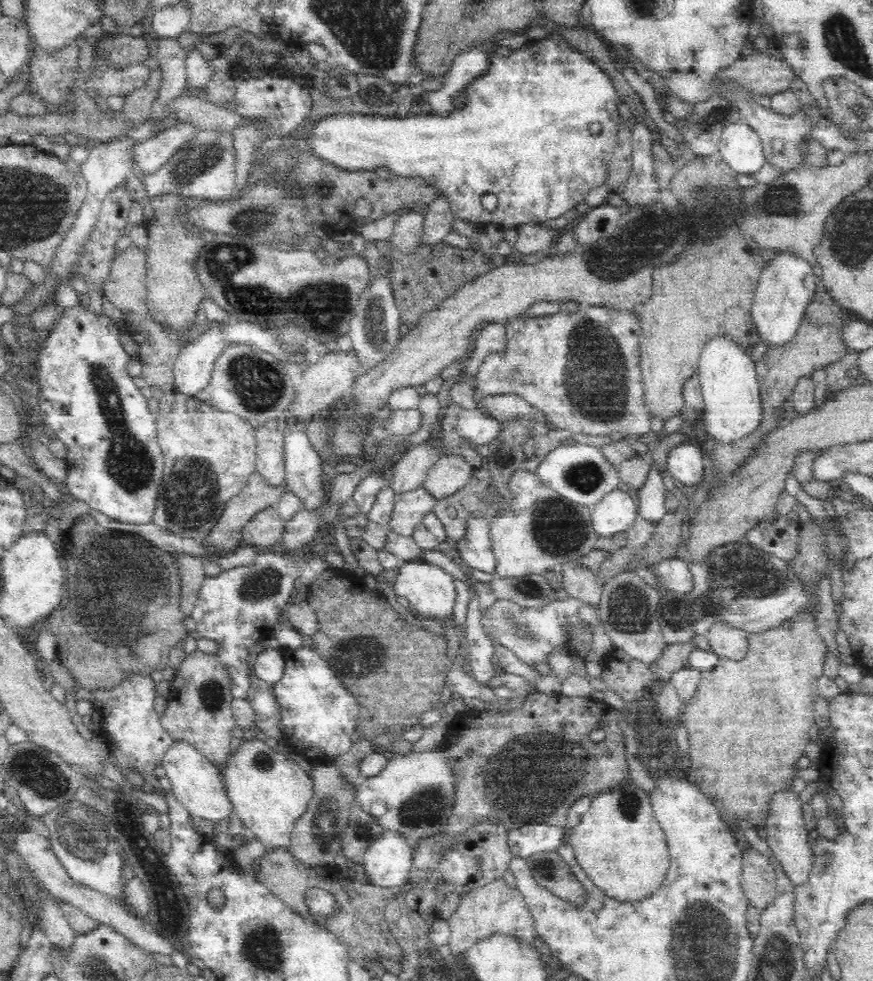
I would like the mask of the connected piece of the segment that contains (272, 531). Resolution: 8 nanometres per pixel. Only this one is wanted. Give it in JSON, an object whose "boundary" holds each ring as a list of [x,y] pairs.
{"boundary":[[[278,506],[256,514],[243,529],[243,543],[255,544],[261,548],[277,546],[284,538],[286,519],[280,515]]]}

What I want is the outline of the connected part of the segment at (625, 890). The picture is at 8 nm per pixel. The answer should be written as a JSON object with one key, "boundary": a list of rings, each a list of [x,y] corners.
{"boundary":[[[628,776],[608,791],[593,795],[588,810],[565,833],[580,865],[610,897],[631,903],[644,900],[666,880],[670,864],[666,834],[660,822],[656,822],[650,793]]]}

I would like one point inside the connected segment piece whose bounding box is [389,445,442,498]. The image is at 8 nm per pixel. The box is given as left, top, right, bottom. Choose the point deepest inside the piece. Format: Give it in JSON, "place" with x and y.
{"place":[409,472]}

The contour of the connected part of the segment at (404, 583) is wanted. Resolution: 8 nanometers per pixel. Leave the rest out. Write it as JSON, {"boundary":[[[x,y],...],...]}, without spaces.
{"boundary":[[[422,558],[404,560],[398,567],[396,580],[392,588],[396,596],[408,600],[408,605],[416,608],[422,616],[437,618],[440,621],[452,618],[455,612],[455,588],[453,577],[437,565],[430,564]]]}

